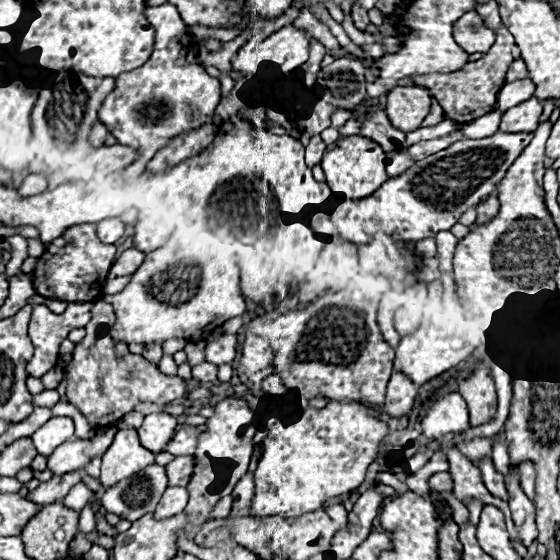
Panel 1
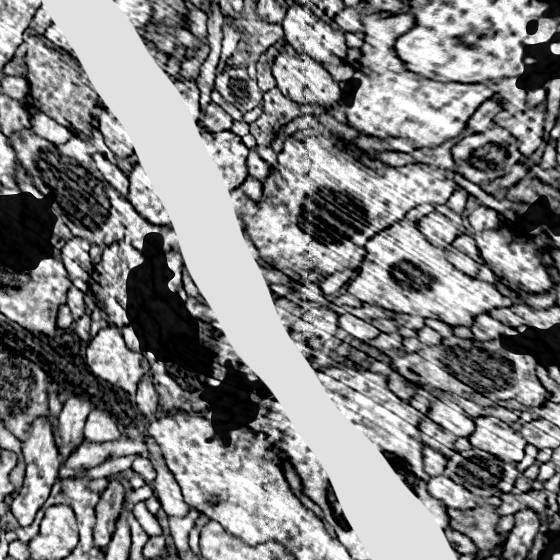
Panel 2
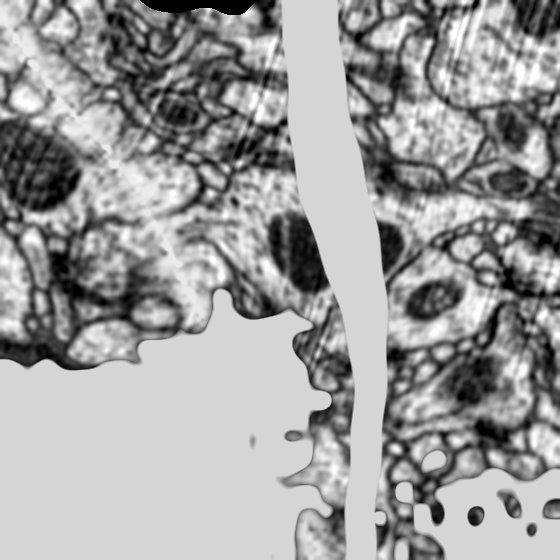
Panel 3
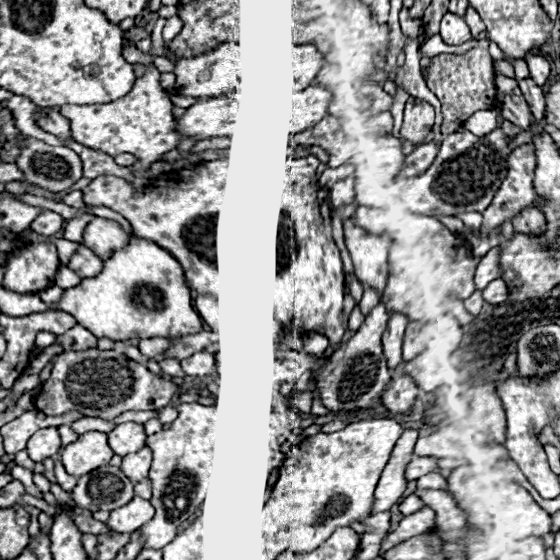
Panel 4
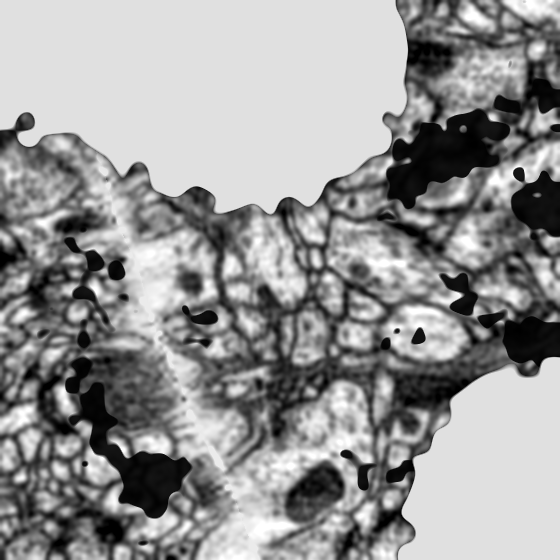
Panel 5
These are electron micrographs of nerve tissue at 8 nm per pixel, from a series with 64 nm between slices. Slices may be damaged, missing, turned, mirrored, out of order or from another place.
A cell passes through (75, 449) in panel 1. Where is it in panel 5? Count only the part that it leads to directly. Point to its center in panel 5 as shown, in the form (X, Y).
(64, 445)

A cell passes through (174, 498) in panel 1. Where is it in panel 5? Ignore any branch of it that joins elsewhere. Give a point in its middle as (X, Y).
(155, 525)

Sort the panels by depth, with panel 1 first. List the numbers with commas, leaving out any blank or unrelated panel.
1, 3, 2, 4, 5

